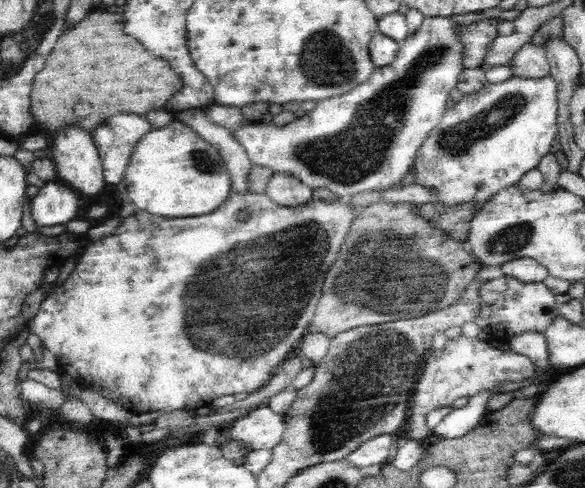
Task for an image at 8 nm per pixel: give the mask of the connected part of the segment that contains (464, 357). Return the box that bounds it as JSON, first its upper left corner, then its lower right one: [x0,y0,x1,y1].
[409,334,535,442]

